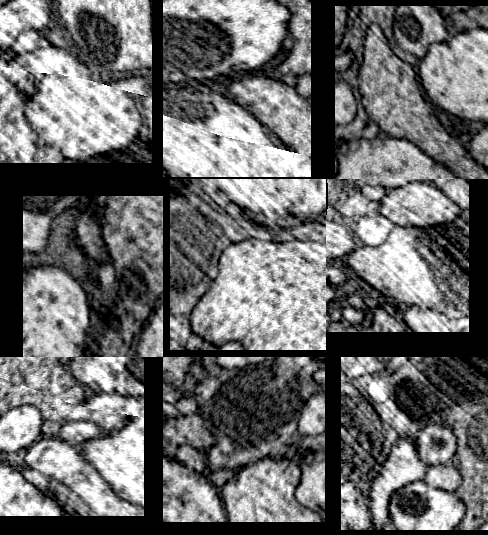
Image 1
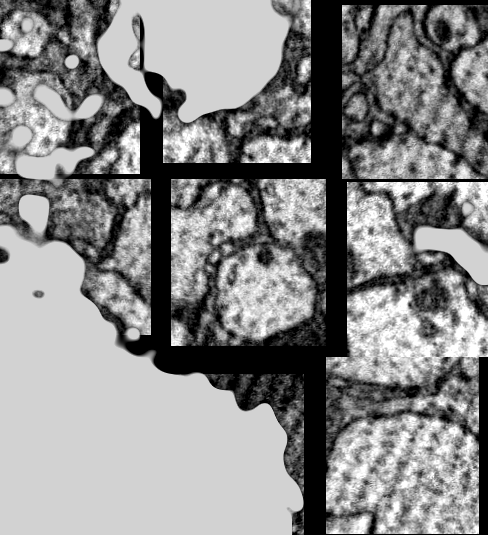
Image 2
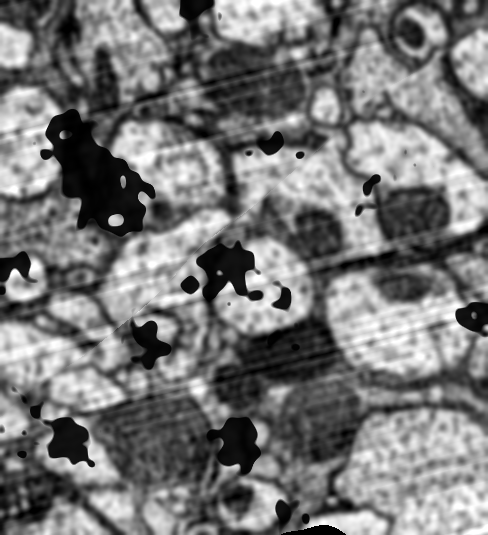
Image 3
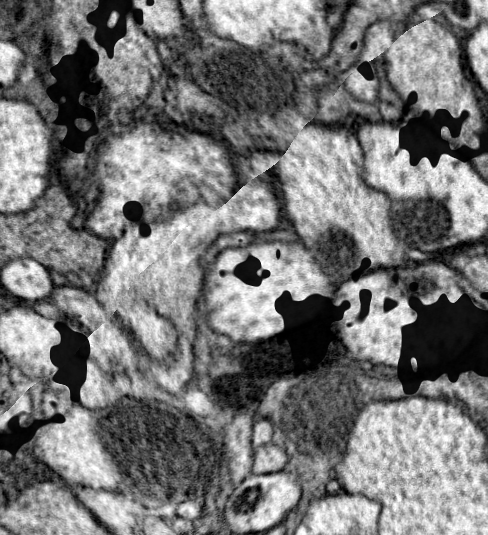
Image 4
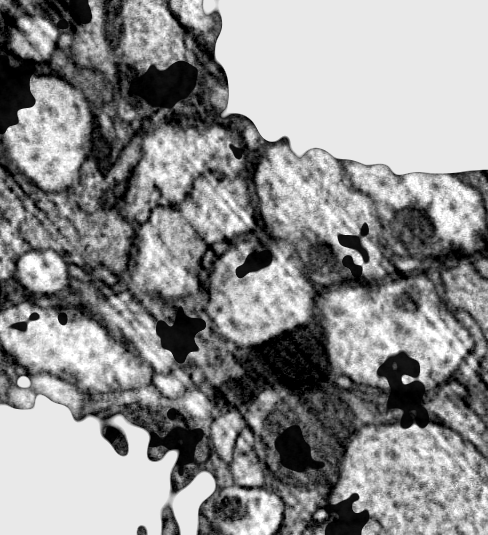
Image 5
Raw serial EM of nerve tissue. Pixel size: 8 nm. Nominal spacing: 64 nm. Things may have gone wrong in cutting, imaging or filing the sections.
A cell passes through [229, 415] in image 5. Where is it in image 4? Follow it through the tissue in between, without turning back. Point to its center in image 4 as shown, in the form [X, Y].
[238, 433]

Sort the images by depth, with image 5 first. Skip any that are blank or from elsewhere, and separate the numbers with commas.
5, 2, 4, 3, 1

